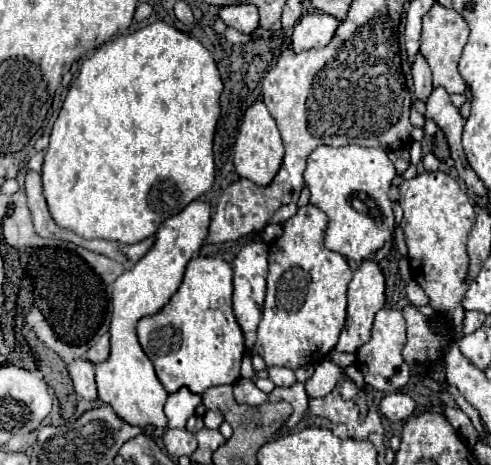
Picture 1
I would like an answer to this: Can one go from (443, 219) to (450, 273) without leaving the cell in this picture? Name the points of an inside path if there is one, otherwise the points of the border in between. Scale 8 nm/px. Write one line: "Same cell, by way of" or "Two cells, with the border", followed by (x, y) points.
Same cell, by way of (447, 245)

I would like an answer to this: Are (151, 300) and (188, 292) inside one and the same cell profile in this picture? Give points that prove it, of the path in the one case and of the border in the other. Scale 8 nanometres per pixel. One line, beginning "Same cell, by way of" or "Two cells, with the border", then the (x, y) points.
Two cells, with the border (138, 338), (137, 323), (144, 316), (156, 314), (170, 301), (170, 298), (178, 291), (182, 283), (188, 262), (195, 255), (199, 254)

